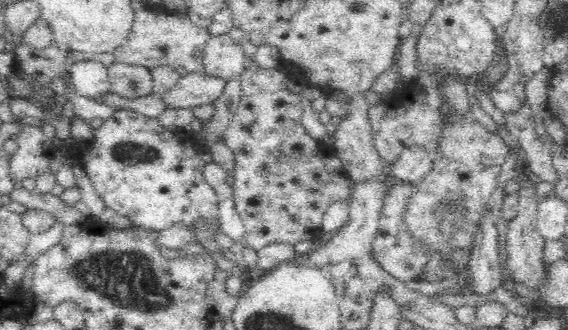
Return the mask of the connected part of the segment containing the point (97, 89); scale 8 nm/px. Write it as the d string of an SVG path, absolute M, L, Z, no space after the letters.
M97 59L74 63L69 75L77 95L92 99L95 94L110 92L108 67Z

